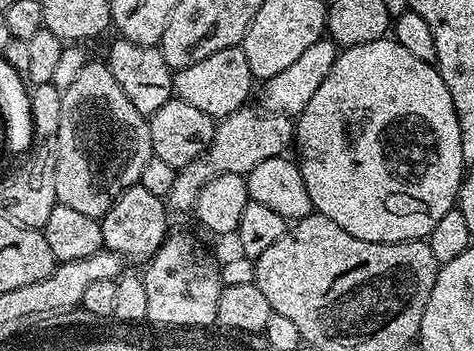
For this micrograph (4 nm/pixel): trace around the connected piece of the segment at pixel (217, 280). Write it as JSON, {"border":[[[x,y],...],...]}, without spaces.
{"border":[[[174,233],[167,234],[166,239],[162,243],[162,248],[153,255],[152,258],[145,264],[146,271],[141,272],[142,280],[144,281],[144,290],[148,292],[148,313],[146,319],[149,322],[159,327],[180,327],[183,329],[191,329],[190,327],[214,327],[217,324],[216,317],[216,300],[220,298],[220,289],[223,287],[222,269],[219,260],[214,260],[214,255],[197,239],[194,235],[174,235]]]}

